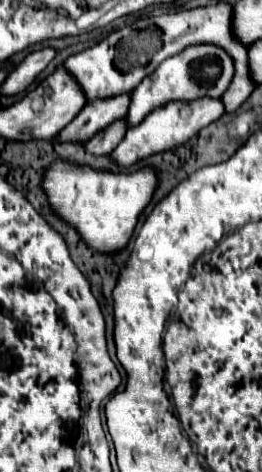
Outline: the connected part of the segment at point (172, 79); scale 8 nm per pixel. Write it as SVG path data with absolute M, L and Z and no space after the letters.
M200 43L186 47L186 51L180 51L180 55L172 55L160 63L160 67L148 75L148 79L140 81L140 87L132 93L132 103L128 109L128 125L140 123L152 109L162 107L168 101L180 99L190 101L204 95L220 97L228 89L228 83L232 83L234 75L234 63L232 57L222 47L212 47L210 43Z

